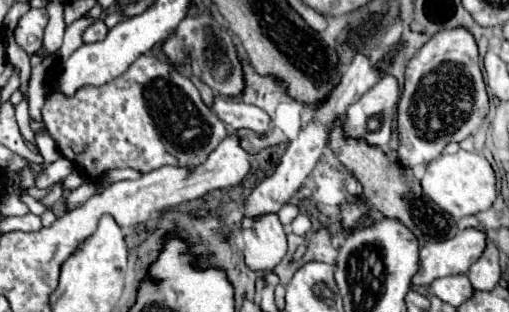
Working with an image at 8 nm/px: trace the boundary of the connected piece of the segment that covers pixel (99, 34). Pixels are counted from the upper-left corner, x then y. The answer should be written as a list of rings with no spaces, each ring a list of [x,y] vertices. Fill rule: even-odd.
[[[95,20],[85,32],[83,32],[83,42],[97,42],[97,40],[103,40],[107,34],[107,28],[101,20]]]

